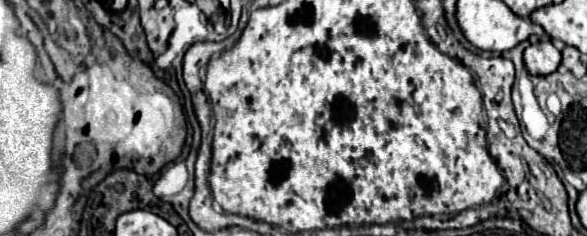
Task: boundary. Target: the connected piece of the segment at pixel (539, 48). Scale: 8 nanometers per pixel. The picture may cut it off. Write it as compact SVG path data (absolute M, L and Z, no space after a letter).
M535 41L531 43L525 53L525 67L529 69L531 75L549 75L557 71L561 65L561 53L555 49L551 41Z

